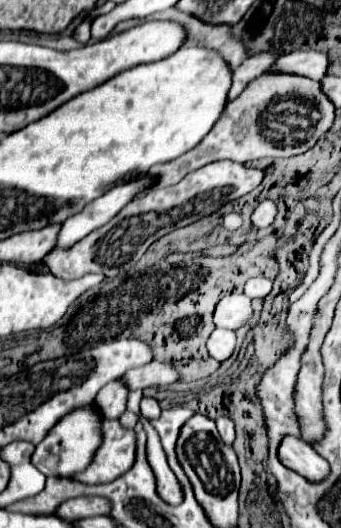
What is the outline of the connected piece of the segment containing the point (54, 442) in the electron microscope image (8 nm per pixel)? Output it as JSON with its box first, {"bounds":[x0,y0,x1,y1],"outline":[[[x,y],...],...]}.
{"bounds":[32,403,102,477],"outline":[[[88,403],[84,407],[78,407],[76,411],[70,411],[48,431],[48,435],[36,445],[36,451],[32,455],[32,463],[44,473],[54,477],[74,477],[76,473],[82,473],[94,459],[94,453],[98,451],[102,443],[102,421],[98,407],[94,403]]]}

